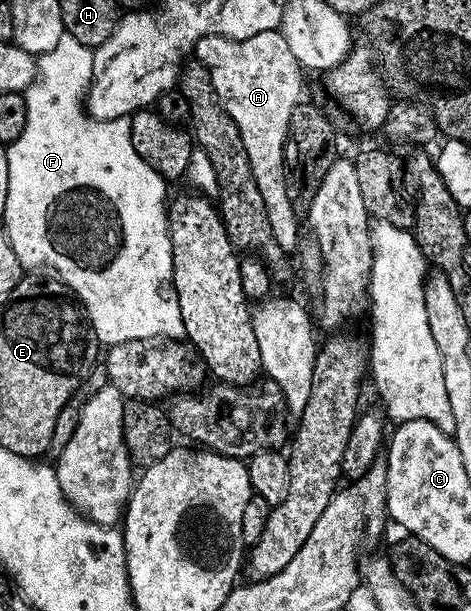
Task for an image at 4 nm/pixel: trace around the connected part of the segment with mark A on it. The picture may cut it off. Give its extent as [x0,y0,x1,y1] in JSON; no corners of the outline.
[193,30,304,252]

